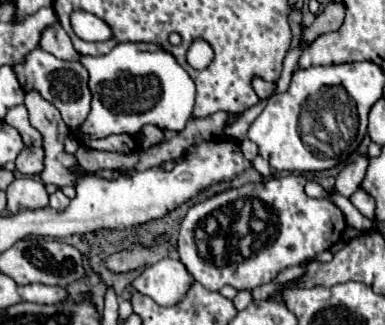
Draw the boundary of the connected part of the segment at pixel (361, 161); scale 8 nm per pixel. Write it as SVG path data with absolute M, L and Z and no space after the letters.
M358 155L350 165L346 165L338 177L336 177L336 191L344 197L350 197L362 183L364 175L366 175L366 167L368 167L368 157L366 155Z

